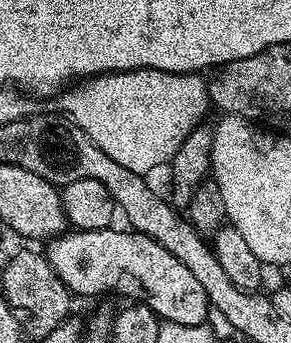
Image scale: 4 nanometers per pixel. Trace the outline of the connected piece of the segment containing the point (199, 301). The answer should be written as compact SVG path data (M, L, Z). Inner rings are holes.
M113 226L99 231L67 230L61 235L54 236L45 244L46 260L56 269L56 277L64 281L64 285L75 296L98 295L101 291L115 291L118 295L127 295L127 300L137 301L151 307L158 314L159 320L176 323L178 325L203 325L207 322L206 314L211 314L210 298L204 293L200 281L192 274L192 269L184 265L164 245L160 245L152 237L139 235L133 229L114 231Z

